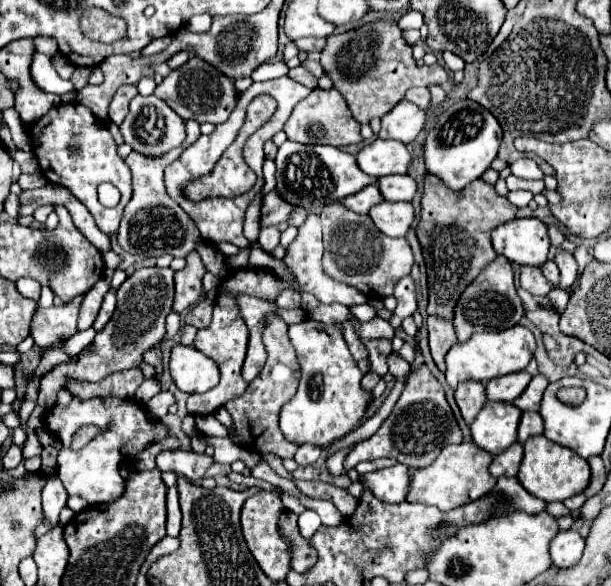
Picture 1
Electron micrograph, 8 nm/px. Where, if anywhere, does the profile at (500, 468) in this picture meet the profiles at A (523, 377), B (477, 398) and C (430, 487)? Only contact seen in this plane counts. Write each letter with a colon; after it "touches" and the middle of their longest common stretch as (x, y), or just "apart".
A: apart
B: apart
C: touches (488, 469)

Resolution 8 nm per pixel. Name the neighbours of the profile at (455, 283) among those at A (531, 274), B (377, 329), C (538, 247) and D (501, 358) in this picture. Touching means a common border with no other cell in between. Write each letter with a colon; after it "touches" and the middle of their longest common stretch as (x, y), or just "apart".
A: apart
B: apart
C: touches (493, 231)
D: apart

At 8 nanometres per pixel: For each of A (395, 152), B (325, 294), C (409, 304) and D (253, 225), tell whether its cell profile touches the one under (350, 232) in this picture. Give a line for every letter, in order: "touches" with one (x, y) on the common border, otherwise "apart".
A: apart
B: touches (323, 267)
C: touches (397, 282)
D: apart

